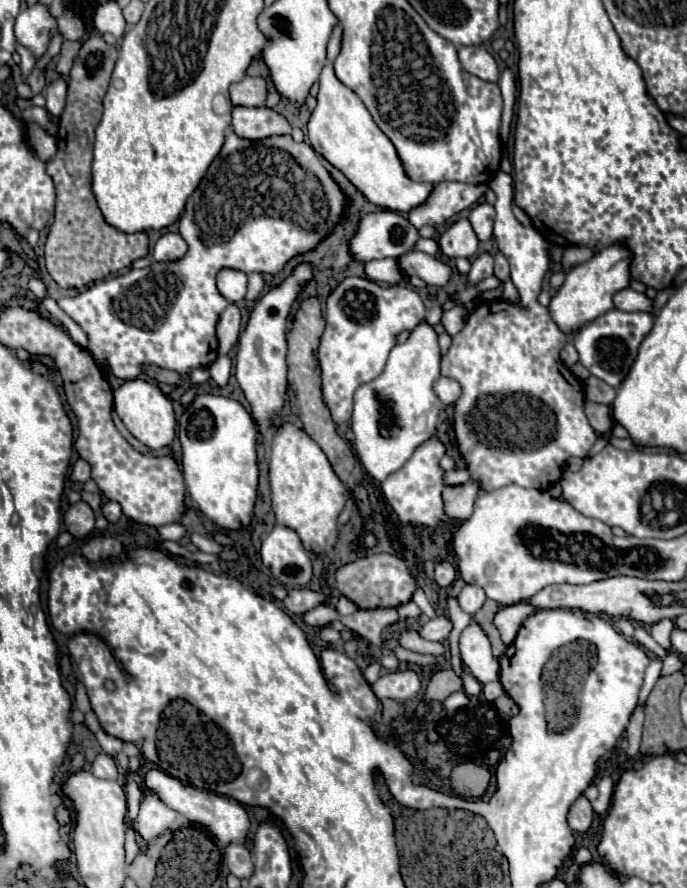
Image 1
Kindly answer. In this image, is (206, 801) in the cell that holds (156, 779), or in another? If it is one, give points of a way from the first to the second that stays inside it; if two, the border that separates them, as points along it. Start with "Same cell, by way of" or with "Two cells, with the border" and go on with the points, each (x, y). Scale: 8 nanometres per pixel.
Same cell, by way of (178, 795)

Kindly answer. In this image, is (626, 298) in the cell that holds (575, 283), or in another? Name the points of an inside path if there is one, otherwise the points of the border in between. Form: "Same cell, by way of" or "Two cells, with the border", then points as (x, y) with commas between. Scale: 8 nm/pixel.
Two cells, with the border (613, 307), (612, 298), (615, 296), (615, 293), (618, 293), (621, 289), (625, 289), (625, 287), (629, 286)

